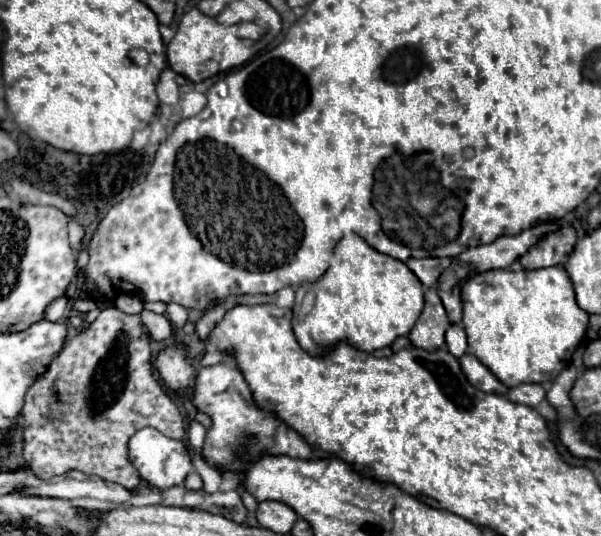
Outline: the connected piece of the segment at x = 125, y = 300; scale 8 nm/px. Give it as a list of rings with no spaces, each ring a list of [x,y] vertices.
[[[121,292],[115,299],[115,306],[126,314],[140,314],[144,310],[142,300],[134,292]]]

